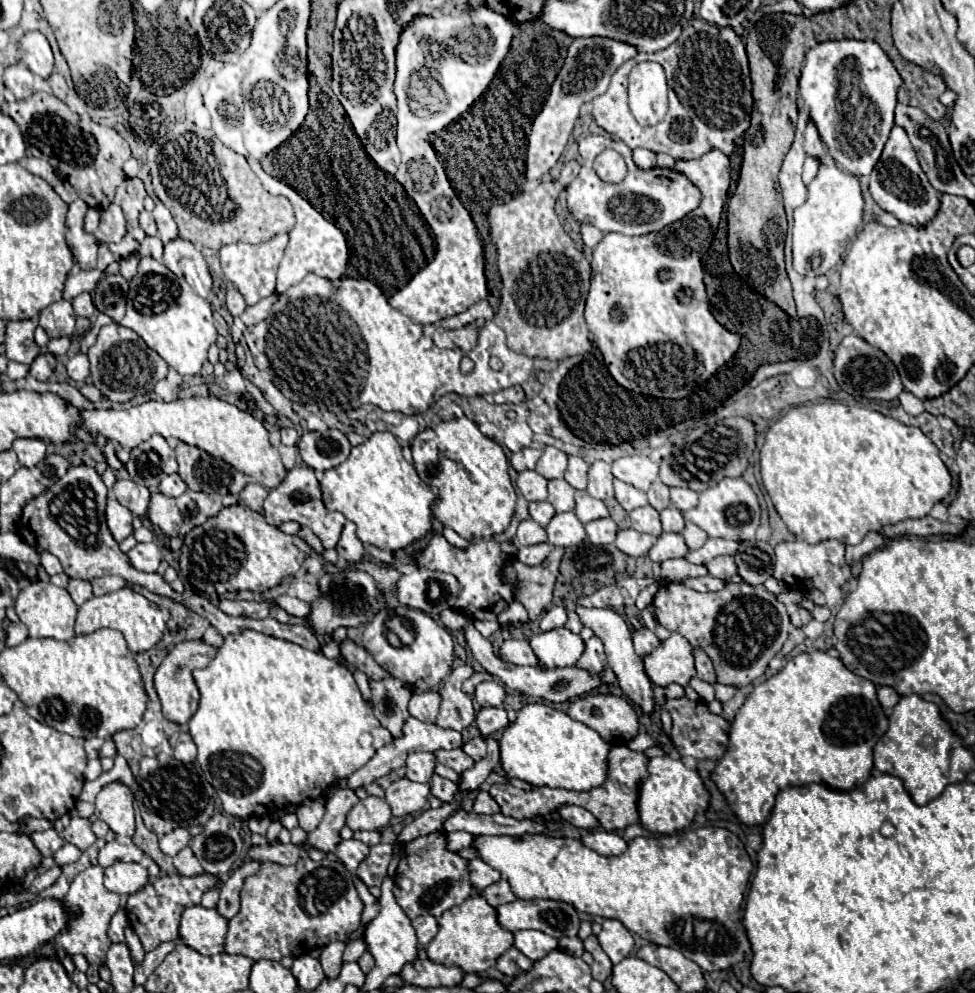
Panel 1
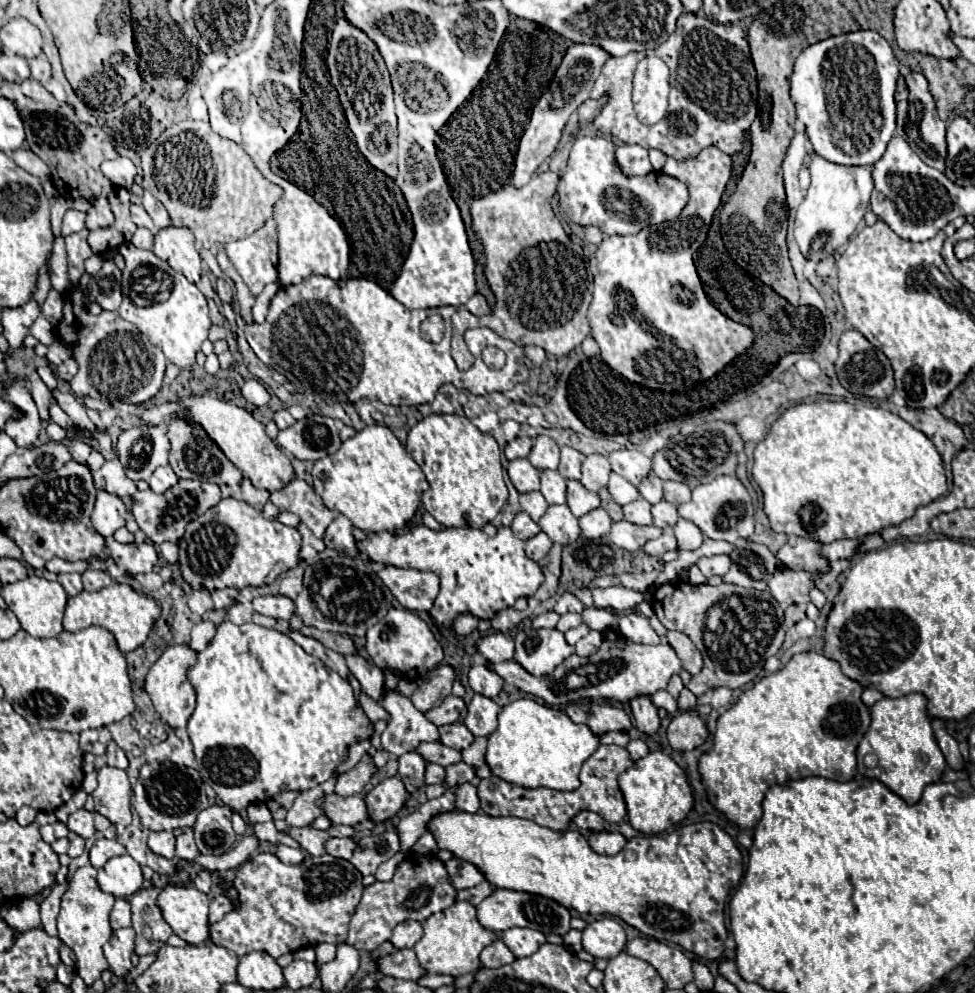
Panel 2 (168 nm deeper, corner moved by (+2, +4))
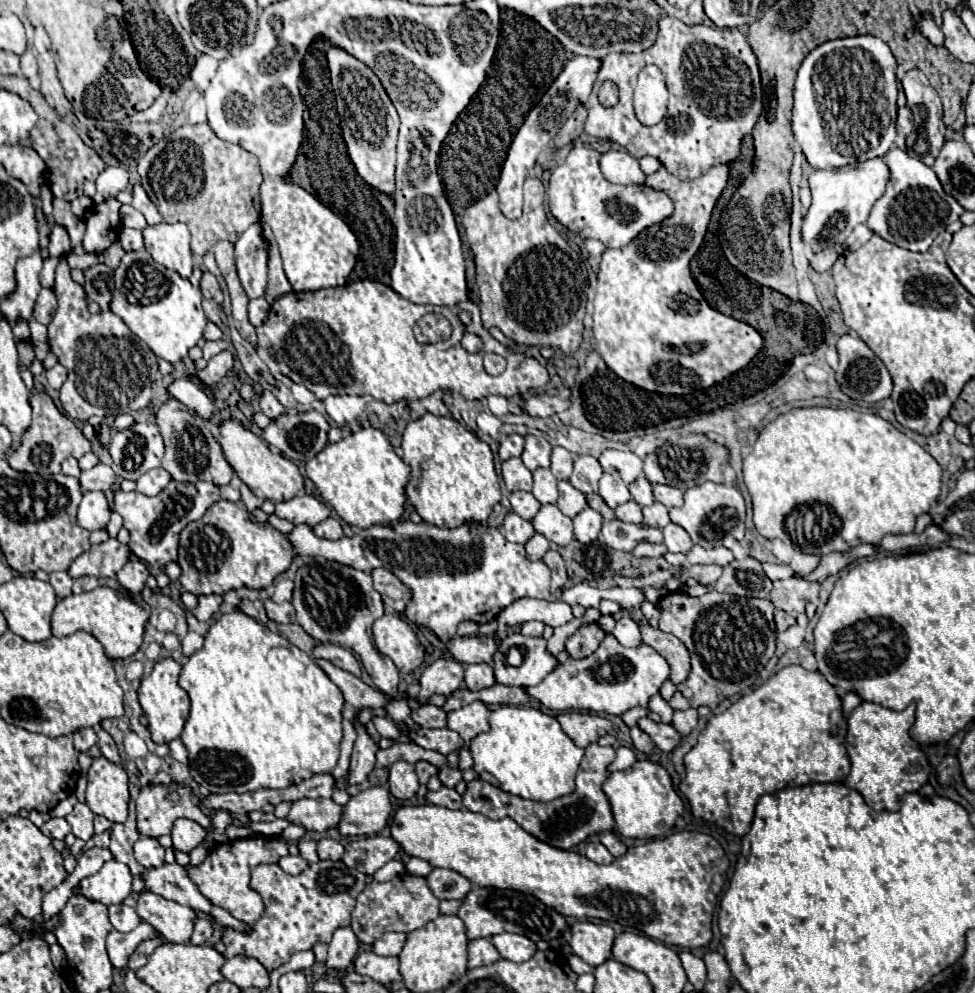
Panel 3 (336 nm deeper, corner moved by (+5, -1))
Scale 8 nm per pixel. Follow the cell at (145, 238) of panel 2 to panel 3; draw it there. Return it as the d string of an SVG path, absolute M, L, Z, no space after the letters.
M123 227L119 233L119 243L123 245L125 251L137 251L137 249L143 249L143 235L137 229Z

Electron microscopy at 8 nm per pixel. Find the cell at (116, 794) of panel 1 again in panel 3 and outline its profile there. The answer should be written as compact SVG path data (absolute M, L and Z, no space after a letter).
M103 755L93 759L93 765L89 767L85 803L95 815L103 815L113 823L123 823L127 819L129 805L125 769L107 761Z

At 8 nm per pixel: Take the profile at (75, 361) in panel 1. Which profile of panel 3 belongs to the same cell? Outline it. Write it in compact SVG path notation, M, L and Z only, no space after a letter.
M59 363L53 369L47 371L47 381L49 381L49 385L53 389L59 389L65 383L65 379L67 379L67 369L63 365L59 365Z

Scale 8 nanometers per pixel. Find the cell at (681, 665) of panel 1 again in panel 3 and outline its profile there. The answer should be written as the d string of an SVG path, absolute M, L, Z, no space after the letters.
M607 635L593 655L585 659L569 657L563 665L553 669L539 685L529 687L527 693L553 711L579 709L621 715L631 707L647 707L649 699L659 693L659 687L667 679L669 665L655 649L647 645L627 649L613 635Z

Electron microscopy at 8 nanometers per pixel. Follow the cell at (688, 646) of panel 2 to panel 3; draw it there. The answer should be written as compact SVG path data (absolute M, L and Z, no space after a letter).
M639 623L639 629L641 629L643 643L653 647L669 663L669 667L671 667L669 679L675 685L681 683L683 679L687 679L691 665L689 665L689 651L683 645L683 641L679 641L675 635L669 635L669 633L663 633L663 631L651 627L649 623Z

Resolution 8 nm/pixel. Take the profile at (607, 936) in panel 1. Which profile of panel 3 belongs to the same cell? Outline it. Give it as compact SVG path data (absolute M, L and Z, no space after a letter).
M575 921L571 925L571 949L591 967L601 965L611 957L615 931L605 923Z

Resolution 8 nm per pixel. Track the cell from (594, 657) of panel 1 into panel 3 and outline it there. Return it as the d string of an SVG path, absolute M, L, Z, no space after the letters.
M585 623L565 641L565 651L575 659L589 657L599 647L605 635L607 633L599 627L599 623Z

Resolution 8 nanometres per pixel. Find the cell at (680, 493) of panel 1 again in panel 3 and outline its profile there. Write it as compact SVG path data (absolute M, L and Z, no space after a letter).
M653 485L653 495L665 507L681 507L683 505L683 491L669 485Z

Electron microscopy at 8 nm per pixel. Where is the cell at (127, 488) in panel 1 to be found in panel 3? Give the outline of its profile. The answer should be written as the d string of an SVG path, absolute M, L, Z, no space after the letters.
M97 463L95 467L81 471L79 483L81 483L81 491L107 491L115 483L115 473L111 471L109 465Z

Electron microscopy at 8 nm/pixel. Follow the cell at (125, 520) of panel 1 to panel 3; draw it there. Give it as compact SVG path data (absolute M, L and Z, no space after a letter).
M103 491L83 493L83 501L79 503L79 509L77 509L77 521L83 529L87 531L105 529L105 525L109 523L109 515L111 515L111 507Z

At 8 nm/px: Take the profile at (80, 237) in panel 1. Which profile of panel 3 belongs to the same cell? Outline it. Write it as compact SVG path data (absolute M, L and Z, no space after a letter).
M61 259L55 269L53 291L59 307L49 323L49 347L69 371L67 381L59 389L61 409L73 421L87 421L91 415L105 417L147 407L153 397L151 383L157 379L155 353L141 339L135 339L129 327L111 311L89 313L85 291L71 279L71 267L65 259Z

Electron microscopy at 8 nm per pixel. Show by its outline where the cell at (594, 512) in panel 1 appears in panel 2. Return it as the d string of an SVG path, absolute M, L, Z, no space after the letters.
M578 480L568 482L568 506L576 518L600 508L598 494L586 490Z

